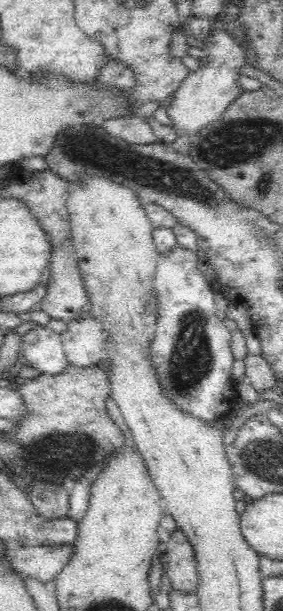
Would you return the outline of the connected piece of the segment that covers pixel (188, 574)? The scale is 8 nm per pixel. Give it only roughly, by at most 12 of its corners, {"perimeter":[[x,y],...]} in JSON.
{"perimeter":[[176,526],[163,556],[171,586],[193,592],[199,586],[197,557]]}

